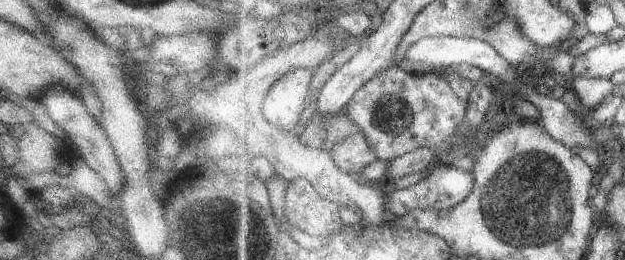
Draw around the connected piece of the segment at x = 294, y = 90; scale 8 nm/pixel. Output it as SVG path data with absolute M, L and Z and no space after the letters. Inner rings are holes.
M297 68L283 78L269 92L265 98L265 116L271 124L295 130L295 126L301 120L301 114L305 110L307 94L311 90L313 70L311 68Z

